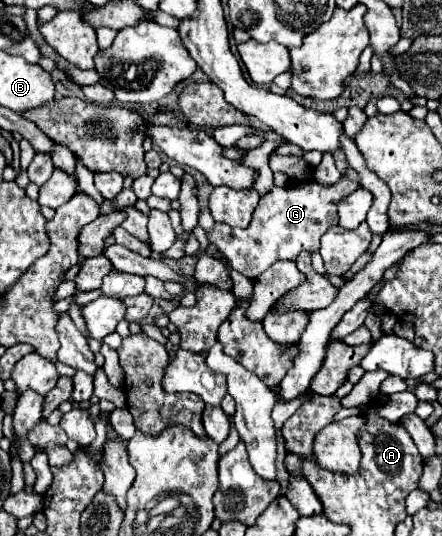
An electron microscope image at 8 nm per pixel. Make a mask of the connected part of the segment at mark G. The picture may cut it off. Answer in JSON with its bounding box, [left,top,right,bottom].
[208,176,360,280]

